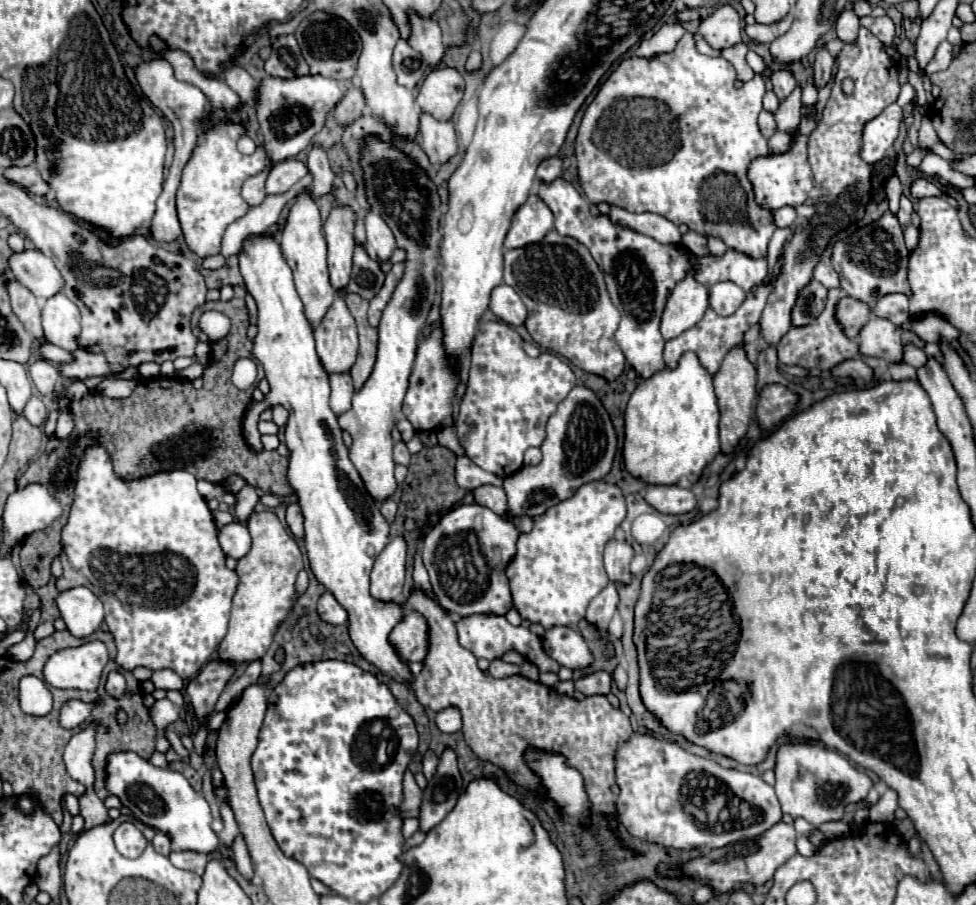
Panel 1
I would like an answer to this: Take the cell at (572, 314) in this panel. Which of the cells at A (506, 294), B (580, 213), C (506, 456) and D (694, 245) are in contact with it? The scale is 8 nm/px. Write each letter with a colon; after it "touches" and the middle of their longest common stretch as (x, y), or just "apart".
A: touches (520, 298)
B: touches (605, 287)
C: touches (559, 356)
D: apart

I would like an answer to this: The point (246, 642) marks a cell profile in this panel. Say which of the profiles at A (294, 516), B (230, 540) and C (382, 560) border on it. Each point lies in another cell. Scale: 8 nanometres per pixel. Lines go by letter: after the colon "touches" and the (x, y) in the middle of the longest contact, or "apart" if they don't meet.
A: touches (289, 531)
B: touches (251, 541)
C: apart

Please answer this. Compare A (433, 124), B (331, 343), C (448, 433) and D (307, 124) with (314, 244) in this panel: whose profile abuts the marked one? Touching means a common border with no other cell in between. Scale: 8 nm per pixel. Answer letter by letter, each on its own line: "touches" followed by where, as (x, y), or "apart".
A: apart
B: touches (325, 312)
C: apart
D: apart

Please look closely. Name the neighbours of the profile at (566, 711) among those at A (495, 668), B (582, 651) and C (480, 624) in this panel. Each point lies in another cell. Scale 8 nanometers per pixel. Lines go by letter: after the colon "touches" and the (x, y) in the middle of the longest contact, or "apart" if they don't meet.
A: touches (503, 676)
B: apart
C: touches (460, 643)

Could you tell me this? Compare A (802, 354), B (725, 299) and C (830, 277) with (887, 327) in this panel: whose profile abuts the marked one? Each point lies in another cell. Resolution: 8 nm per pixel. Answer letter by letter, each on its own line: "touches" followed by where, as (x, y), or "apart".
A: touches (858, 348)
B: apart
C: apart

